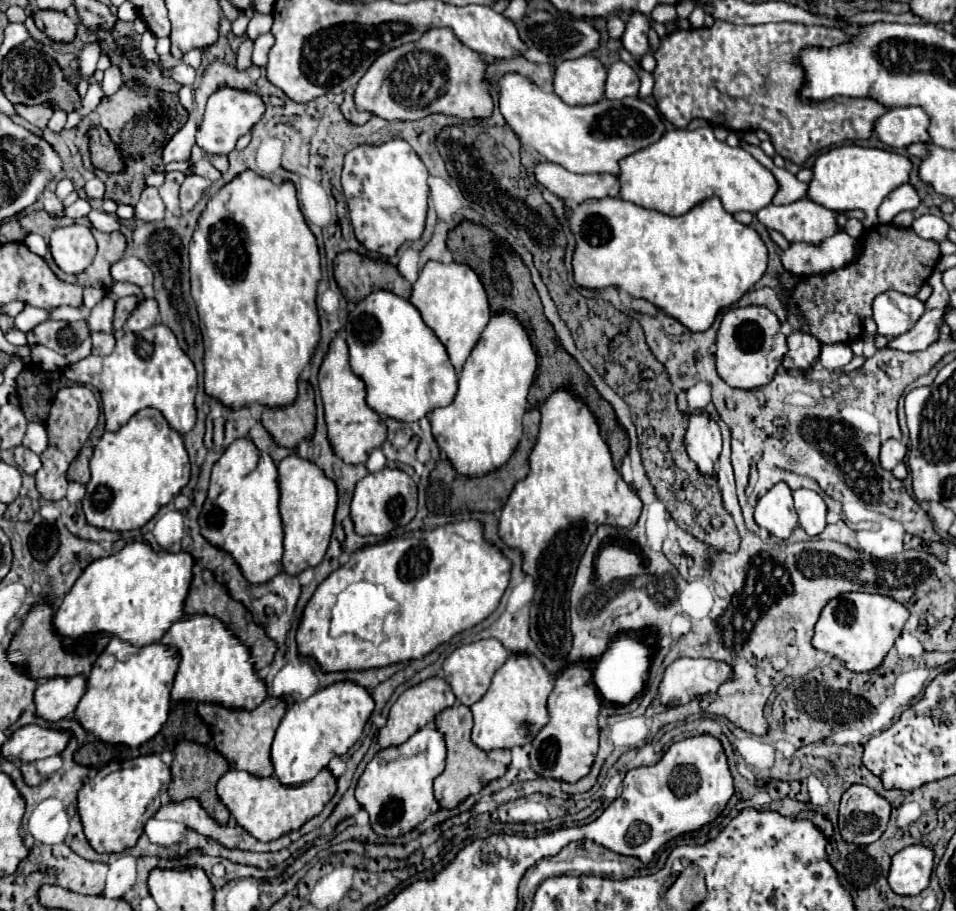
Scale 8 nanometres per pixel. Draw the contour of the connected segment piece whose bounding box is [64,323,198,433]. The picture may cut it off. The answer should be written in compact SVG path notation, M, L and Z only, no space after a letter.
M156 323L142 333L126 331L124 337L116 341L116 347L110 355L88 355L78 363L68 365L64 369L64 375L72 383L94 385L100 391L106 429L110 431L120 429L136 411L144 407L160 409L166 421L180 433L188 433L196 423L196 367L190 357L180 349L172 329L162 323Z

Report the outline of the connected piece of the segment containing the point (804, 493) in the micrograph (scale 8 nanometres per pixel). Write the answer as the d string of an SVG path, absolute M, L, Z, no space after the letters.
M798 489L794 495L794 507L798 511L800 527L810 535L816 537L826 527L826 503L824 499L810 489Z

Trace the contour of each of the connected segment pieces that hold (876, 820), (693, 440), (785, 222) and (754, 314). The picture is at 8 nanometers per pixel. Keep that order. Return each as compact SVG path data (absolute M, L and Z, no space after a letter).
M852 785L840 801L838 829L844 841L870 845L886 831L892 805L866 785Z
M698 411L688 417L688 431L686 431L686 451L690 459L698 465L700 473L712 475L714 473L714 461L720 455L722 439L720 439L720 427L716 421L710 419L708 413Z
M800 199L790 205L766 205L756 217L768 229L780 231L790 243L820 243L840 231L836 225L836 213L810 199Z
M734 307L724 313L716 339L716 369L730 387L758 389L768 385L782 365L786 353L786 333L782 331L782 323L770 309Z

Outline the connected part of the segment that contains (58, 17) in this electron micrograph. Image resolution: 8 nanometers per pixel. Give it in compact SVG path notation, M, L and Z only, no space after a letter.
M38 9L32 13L34 23L40 31L48 33L54 41L72 41L76 33L76 23L64 13L54 9Z

